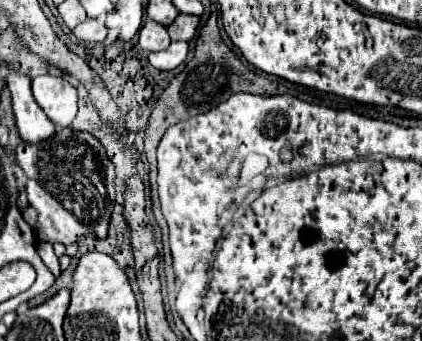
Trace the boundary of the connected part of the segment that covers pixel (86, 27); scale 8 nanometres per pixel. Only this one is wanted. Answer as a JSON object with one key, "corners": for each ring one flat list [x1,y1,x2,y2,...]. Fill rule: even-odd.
{"corners":[[88,18,86,22,82,22,80,26,76,26,74,30,74,36,78,38,78,40,82,40,82,42,102,42,104,38,106,38,106,26,104,24,100,24,98,20,92,20,92,18]]}

